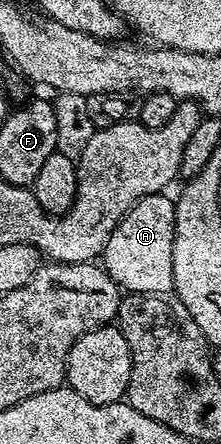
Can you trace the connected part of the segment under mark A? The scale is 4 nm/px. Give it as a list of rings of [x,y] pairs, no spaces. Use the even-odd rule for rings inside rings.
[[[169,193],[149,194],[139,200],[129,212],[116,224],[108,244],[102,249],[100,265],[106,275],[123,291],[132,294],[168,294],[174,289],[172,272],[172,248],[174,247],[174,207],[176,205]]]

